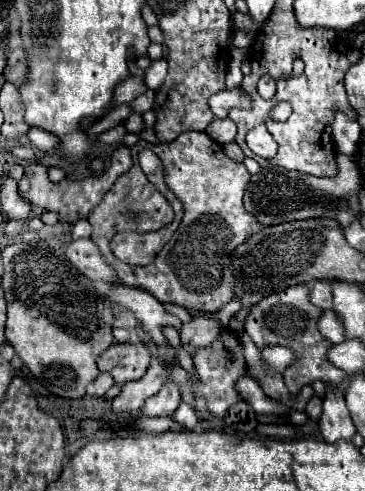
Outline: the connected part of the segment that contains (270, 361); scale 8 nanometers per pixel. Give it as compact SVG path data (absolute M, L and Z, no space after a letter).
M293 285L291 289L271 293L269 297L261 299L245 319L245 331L249 333L253 343L261 349L261 361L265 363L267 373L285 371L283 381L291 395L297 395L303 385L315 381L323 381L329 383L329 387L337 387L345 377L345 373L327 359L333 343L327 341L317 329L321 313L323 311L309 301L309 287Z

